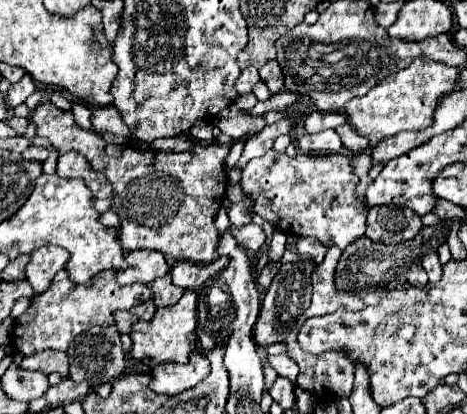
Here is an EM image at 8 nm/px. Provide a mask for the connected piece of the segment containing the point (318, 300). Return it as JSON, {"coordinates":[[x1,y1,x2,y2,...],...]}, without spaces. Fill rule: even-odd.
{"coordinates":[[329,248,325,260,315,266,311,284,313,284,313,296,311,296,311,306,303,314,305,320,311,316,323,316,331,314,339,308,345,308,349,312,359,312,365,308,365,302,355,296,353,292,339,292,335,288,335,268,339,262,339,248]]}

